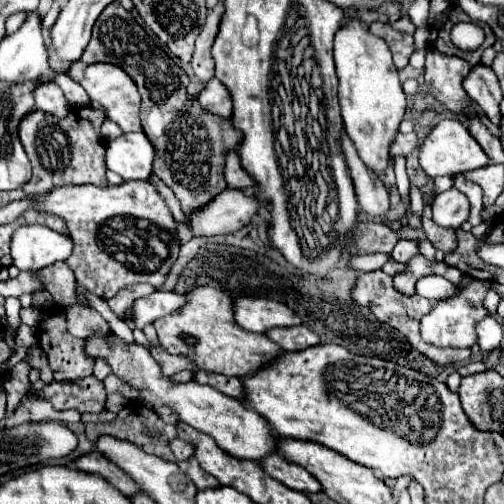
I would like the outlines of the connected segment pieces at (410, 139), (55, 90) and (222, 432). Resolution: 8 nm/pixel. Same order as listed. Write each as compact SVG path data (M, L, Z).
M397 133L395 135L395 139L393 139L393 143L391 143L391 155L395 157L395 155L409 155L413 149L417 149L417 137L415 137L415 133L407 133L407 135L403 135L403 133Z
M45 83L45 85L37 87L37 91L35 91L35 105L37 105L39 111L51 113L51 115L55 115L59 119L67 117L69 111L71 111L69 101L65 99L65 95L59 89L59 85L55 85L55 83Z
M91 335L87 339L85 351L89 351L95 359L105 357L109 361L113 373L121 381L135 387L139 391L139 399L147 407L157 409L161 405L169 405L179 415L179 419L183 423L187 423L189 427L193 427L193 429L197 429L209 437L213 437L215 443L225 453L229 453L237 459L261 461L265 455L277 451L279 441L277 441L277 437L275 437L275 433L273 433L273 429L265 417L261 417L257 411L253 411L245 403L241 403L233 397L227 397L209 385L199 385L195 381L173 385L167 377L161 375L157 361L151 359L151 353L145 347L141 347L137 343L127 345L117 335L109 335L109 339L105 335Z

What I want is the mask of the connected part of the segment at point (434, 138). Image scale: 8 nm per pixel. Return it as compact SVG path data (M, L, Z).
M441 119L427 133L425 141L419 145L419 165L431 179L435 179L439 175L455 177L459 173L489 165L489 157L485 155L485 151L481 151L479 143L469 135L469 131L463 123L459 123L457 119Z

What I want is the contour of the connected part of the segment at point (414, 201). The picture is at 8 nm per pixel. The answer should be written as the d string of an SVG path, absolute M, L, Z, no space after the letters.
M411 187L411 205L409 205L409 213L417 215L419 219L423 217L423 207L425 207L425 201L423 201L423 195L417 187Z

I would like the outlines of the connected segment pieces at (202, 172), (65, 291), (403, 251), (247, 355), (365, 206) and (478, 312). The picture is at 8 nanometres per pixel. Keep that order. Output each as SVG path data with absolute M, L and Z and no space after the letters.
M113 1L105 11L97 17L97 23L93 27L91 41L81 57L85 65L91 63L111 63L121 67L137 85L139 95L141 95L141 125L145 135L149 135L149 141L153 147L157 147L157 167L153 173L175 193L175 197L181 201L181 209L185 211L187 217L191 217L195 211L203 209L209 201L213 201L215 195L219 195L223 189L227 189L225 181L225 155L227 151L235 151L241 143L241 131L233 127L233 123L227 119L221 119L213 113L207 113L197 97L187 93L189 77L185 71L159 47L155 41L145 33L145 29L133 19L133 15L123 9L119 1Z
M55 263L55 267L45 267L45 271L39 271L39 275L43 277L43 283L47 291L53 295L53 300L57 305L86 306L76 299L75 275L67 263Z
M401 239L397 245L395 245L395 249L391 251L391 259L393 261L405 261L405 257L413 257L413 255L417 255L419 253L419 247L417 247L417 243L415 241L407 241L407 239Z
M195 287L187 293L187 305L171 315L157 319L153 325L161 347L171 355L183 355L203 371L249 377L269 365L281 351L267 335L253 335L237 325L233 317L233 299L213 287Z
M343 131L341 133L341 151L345 155L345 163L349 167L349 175L355 187L355 195L359 201L359 207L369 213L369 215L385 215L389 211L389 193L381 181L379 175L371 173L361 157L357 155L357 149L349 135Z
M473 281L469 287L461 289L461 295L445 301L435 301L433 311L421 319L421 337L427 343L433 343L437 347L467 347L471 349L477 343L475 323L481 321L485 315L489 315L483 307L483 297L489 291L485 281Z

